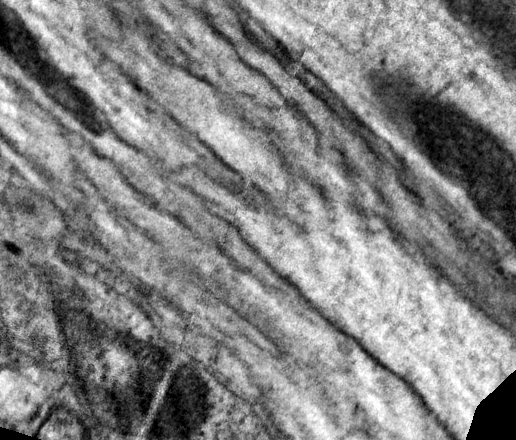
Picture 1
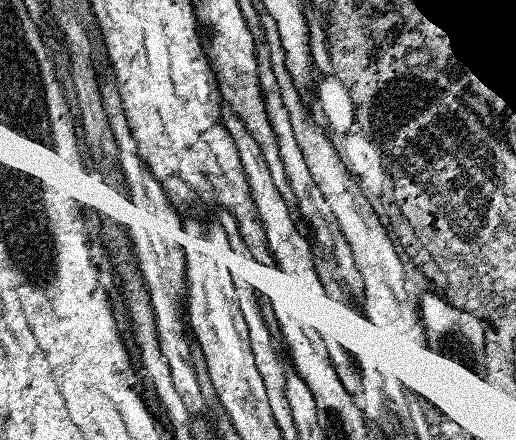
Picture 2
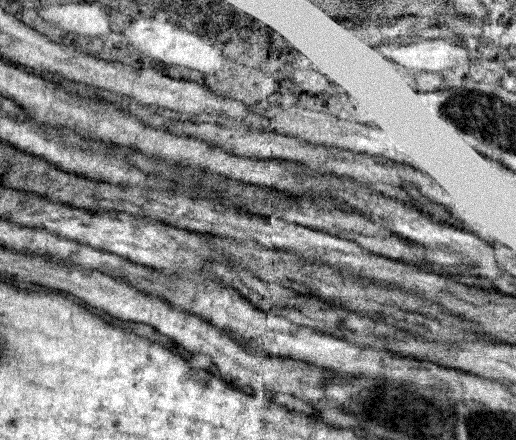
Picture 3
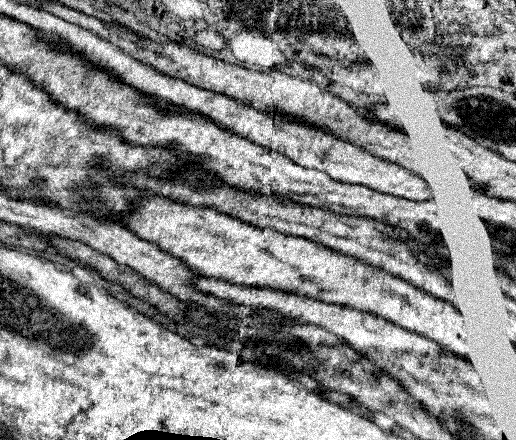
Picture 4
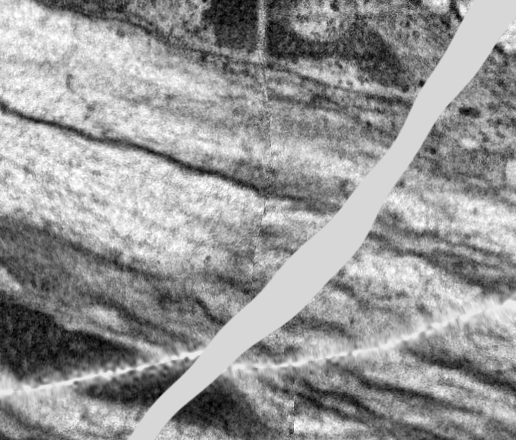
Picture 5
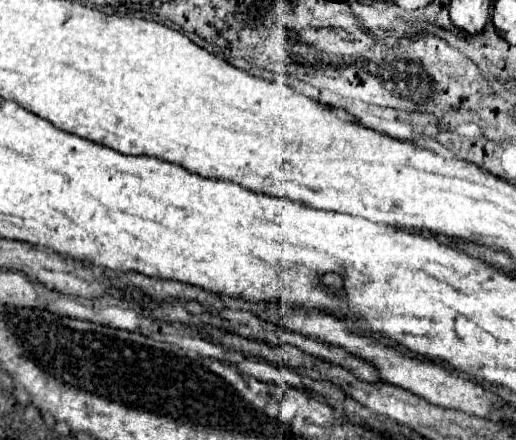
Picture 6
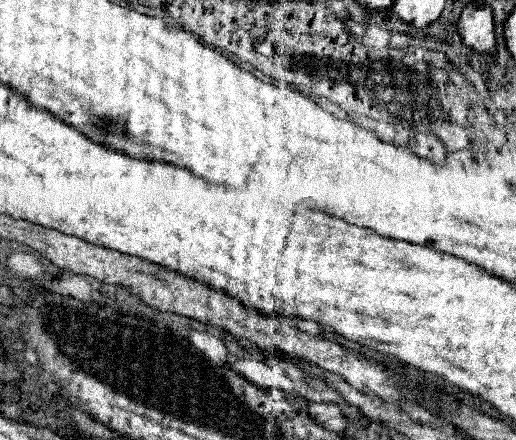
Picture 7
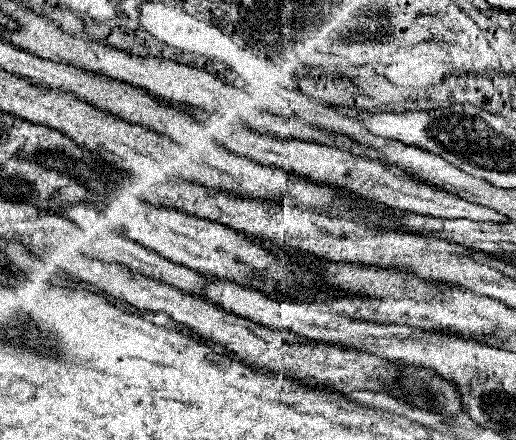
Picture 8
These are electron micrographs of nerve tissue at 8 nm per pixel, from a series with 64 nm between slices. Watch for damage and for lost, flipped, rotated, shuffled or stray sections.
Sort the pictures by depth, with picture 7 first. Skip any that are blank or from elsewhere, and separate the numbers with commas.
7, 6, 5, 1, 2, 4, 8, 3

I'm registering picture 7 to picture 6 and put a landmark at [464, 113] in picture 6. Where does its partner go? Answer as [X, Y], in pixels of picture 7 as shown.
[465, 130]

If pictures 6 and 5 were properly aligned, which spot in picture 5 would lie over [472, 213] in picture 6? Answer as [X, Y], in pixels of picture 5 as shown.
[468, 227]

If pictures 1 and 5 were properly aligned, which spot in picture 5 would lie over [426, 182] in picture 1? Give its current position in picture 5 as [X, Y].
[102, 321]

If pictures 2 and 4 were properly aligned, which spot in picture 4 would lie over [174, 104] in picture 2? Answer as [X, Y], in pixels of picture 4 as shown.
[66, 166]

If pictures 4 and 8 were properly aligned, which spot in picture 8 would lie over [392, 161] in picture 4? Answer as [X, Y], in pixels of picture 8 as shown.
[412, 178]

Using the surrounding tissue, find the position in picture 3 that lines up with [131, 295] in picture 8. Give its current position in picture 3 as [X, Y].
[114, 305]

